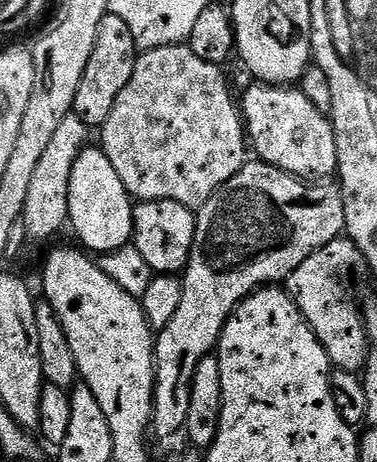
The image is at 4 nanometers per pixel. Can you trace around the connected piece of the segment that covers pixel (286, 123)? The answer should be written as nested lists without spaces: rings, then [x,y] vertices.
[[[252,82],[244,92],[244,100],[242,96],[242,119],[251,151],[255,155],[257,152],[263,163],[289,172],[305,182],[324,182],[337,175],[338,146],[334,146],[332,121],[318,110],[318,106],[314,106],[314,102],[310,102],[310,98],[306,98],[306,94],[300,92],[299,87]]]

